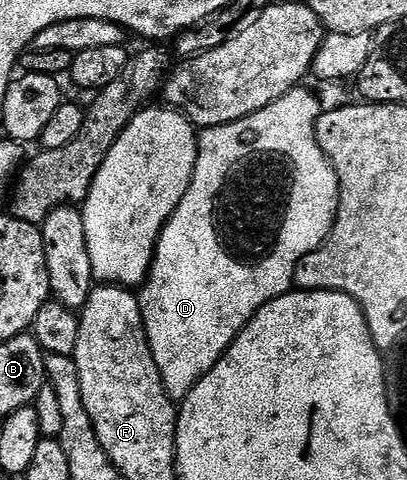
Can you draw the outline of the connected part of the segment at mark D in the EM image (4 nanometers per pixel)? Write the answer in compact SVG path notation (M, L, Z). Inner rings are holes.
M296 89L285 93L285 97L281 97L277 101L273 101L273 105L269 105L265 109L261 109L257 113L253 113L249 117L245 117L241 121L233 121L229 125L217 125L216 127L208 127L198 132L199 136L199 152L197 153L197 161L193 169L193 177L189 181L189 189L185 193L185 197L181 201L181 205L177 205L177 209L171 215L171 219L164 225L163 231L159 234L159 243L155 247L155 259L151 263L151 273L147 276L146 283L142 284L141 294L139 295L139 308L143 314L143 327L147 331L147 340L151 346L153 353L153 361L157 361L157 369L161 373L161 381L163 387L167 391L167 395L173 401L182 401L183 398L190 393L194 387L201 381L201 377L205 377L205 373L209 373L213 369L213 365L217 365L217 361L227 352L229 345L236 337L245 329L245 325L252 319L259 310L261 310L266 303L273 301L277 297L287 294L292 290L295 281L295 270L301 261L301 257L305 257L309 253L319 250L320 247L326 243L329 233L335 224L337 217L337 209L339 208L339 182L337 181L337 173L331 167L330 159L325 157L325 153L321 149L321 145L315 136L315 123L319 120L321 114L321 106L319 107L319 99L315 95L310 95L309 92L303 91L304 89Z

